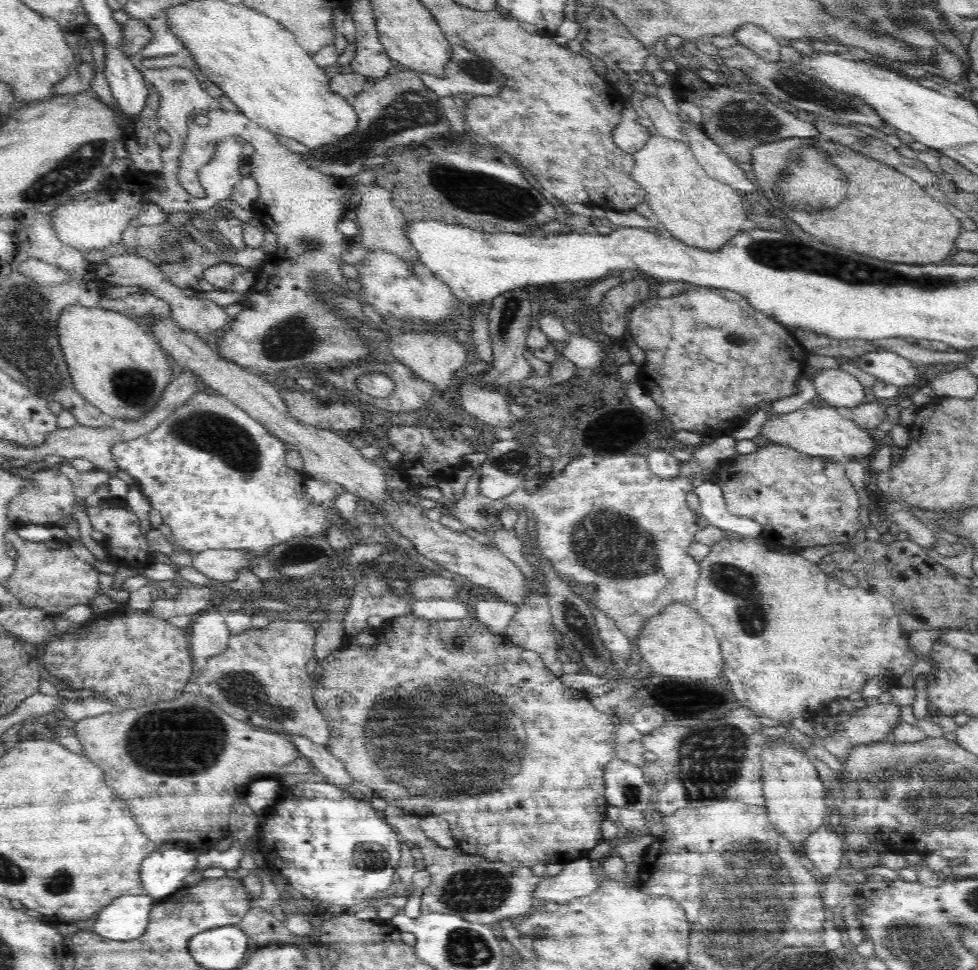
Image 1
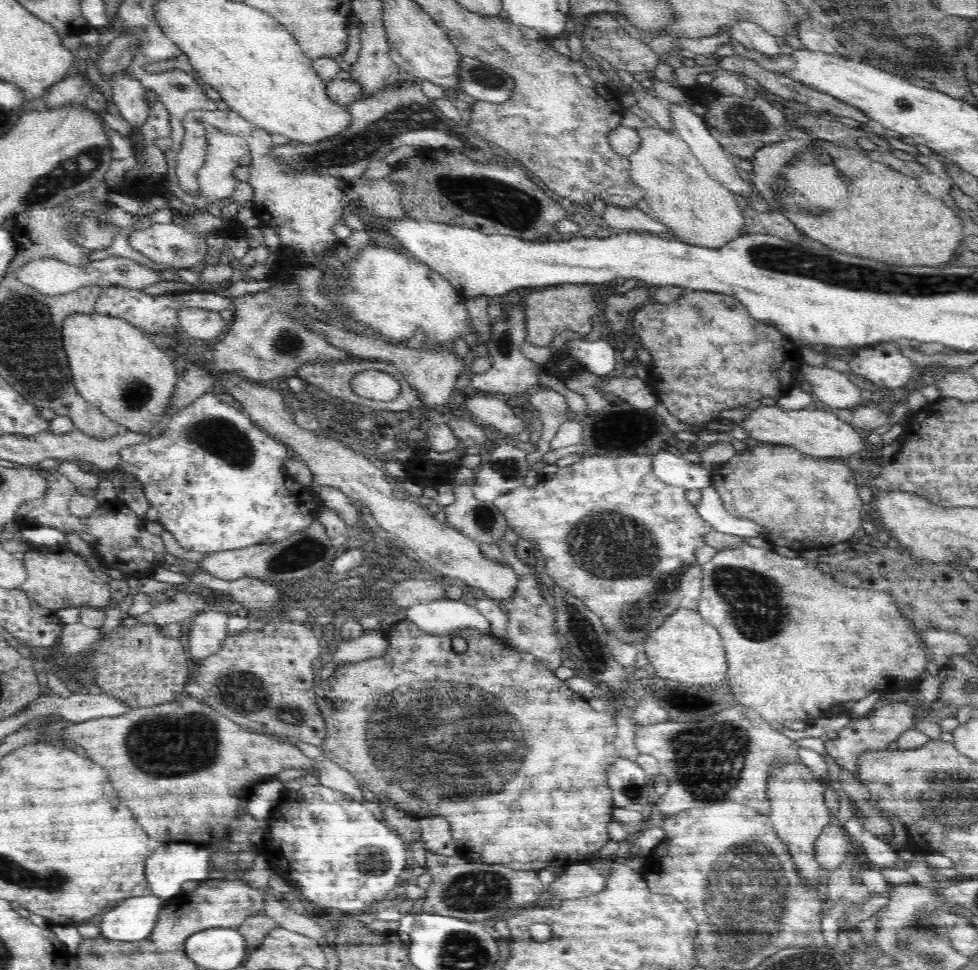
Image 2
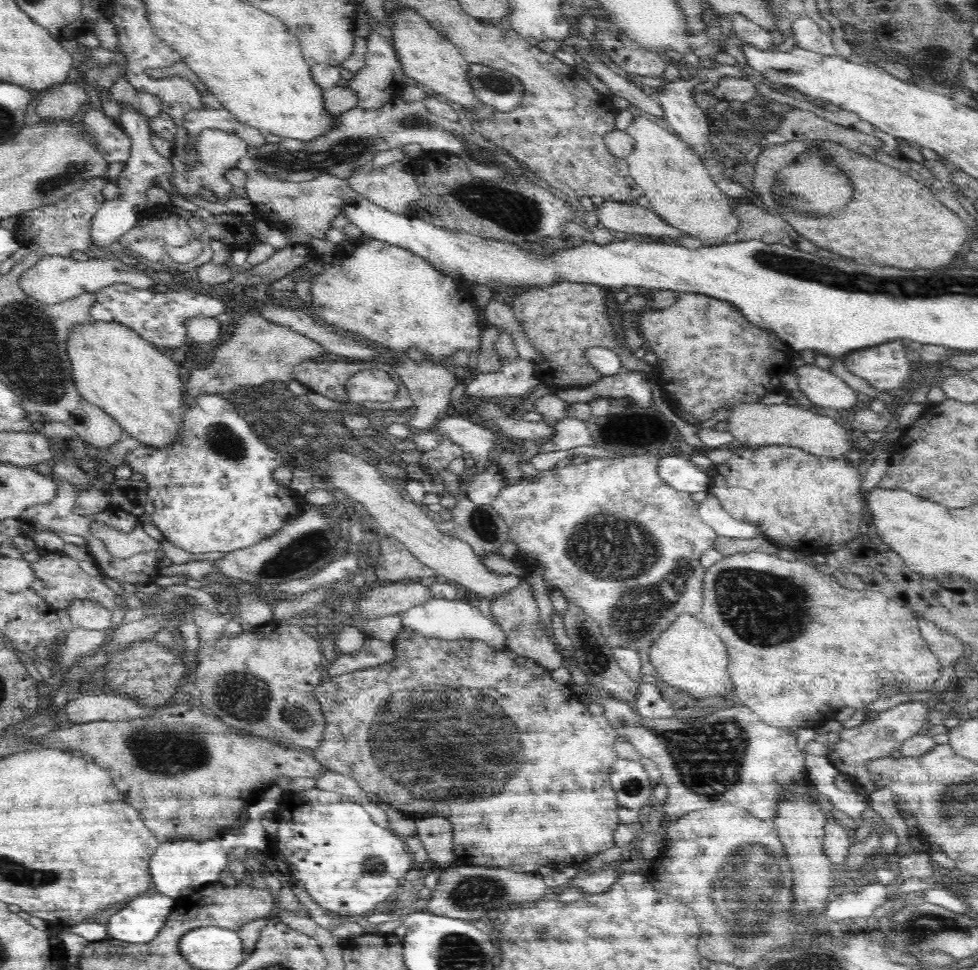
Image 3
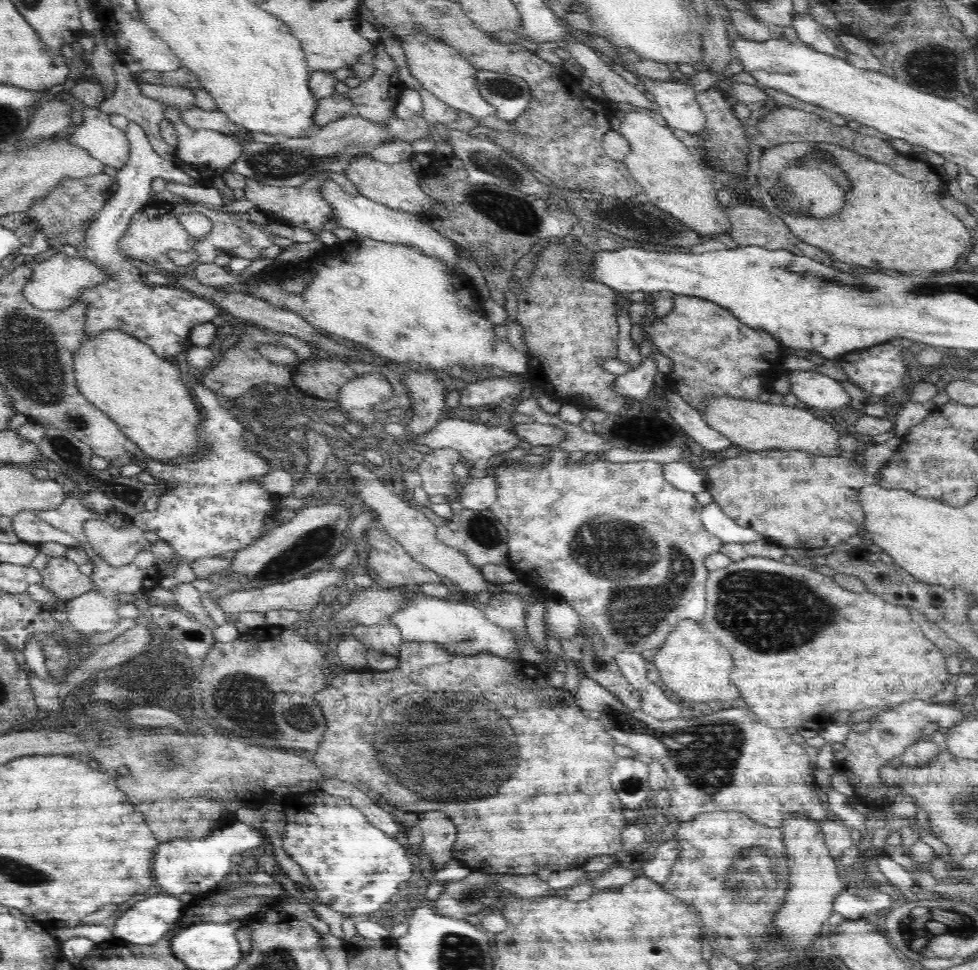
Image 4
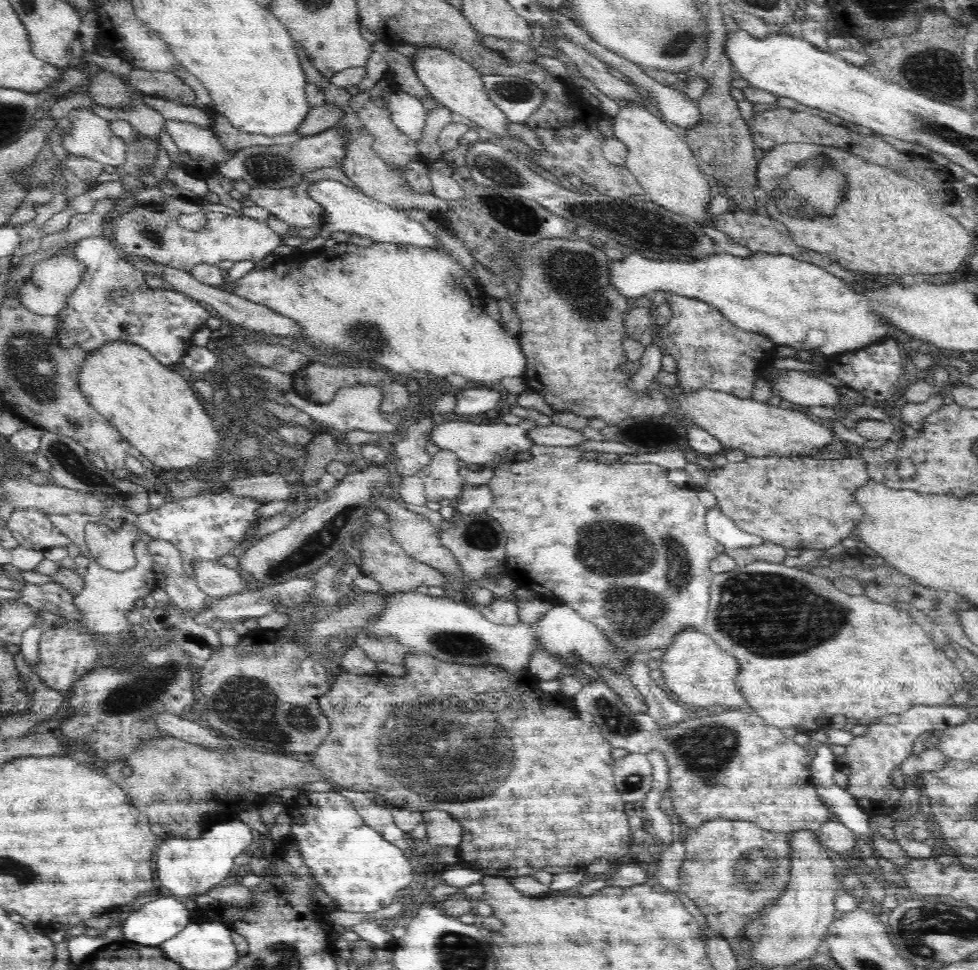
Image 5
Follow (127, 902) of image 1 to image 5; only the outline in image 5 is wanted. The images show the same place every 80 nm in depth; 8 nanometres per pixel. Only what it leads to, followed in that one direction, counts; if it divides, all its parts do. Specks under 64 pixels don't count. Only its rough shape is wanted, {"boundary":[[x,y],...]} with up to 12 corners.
{"boundary":[[176,896],[124,922],[123,937],[160,946],[190,923]]}

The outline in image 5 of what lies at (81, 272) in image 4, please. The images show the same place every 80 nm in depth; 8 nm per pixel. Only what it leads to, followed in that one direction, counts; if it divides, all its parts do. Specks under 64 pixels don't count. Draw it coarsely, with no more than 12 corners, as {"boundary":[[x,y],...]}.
{"boundary":[[55,254],[19,288],[22,306],[57,316],[85,266]]}

